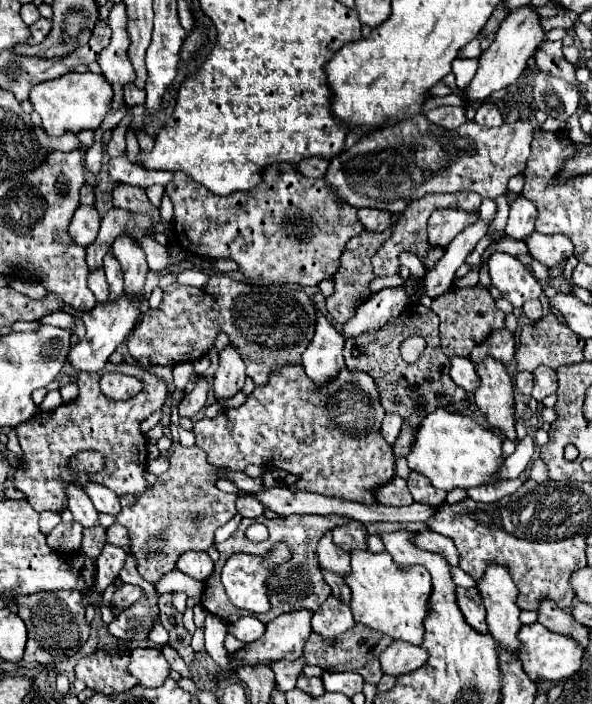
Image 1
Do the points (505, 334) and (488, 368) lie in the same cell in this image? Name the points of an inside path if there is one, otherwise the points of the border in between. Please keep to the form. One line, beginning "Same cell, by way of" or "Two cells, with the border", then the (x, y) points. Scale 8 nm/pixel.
Two cells, with the border (474, 362), (482, 361), (483, 359), (485, 359), (485, 357), (491, 356), (497, 359), (497, 361), (502, 361), (504, 364), (506, 364)

